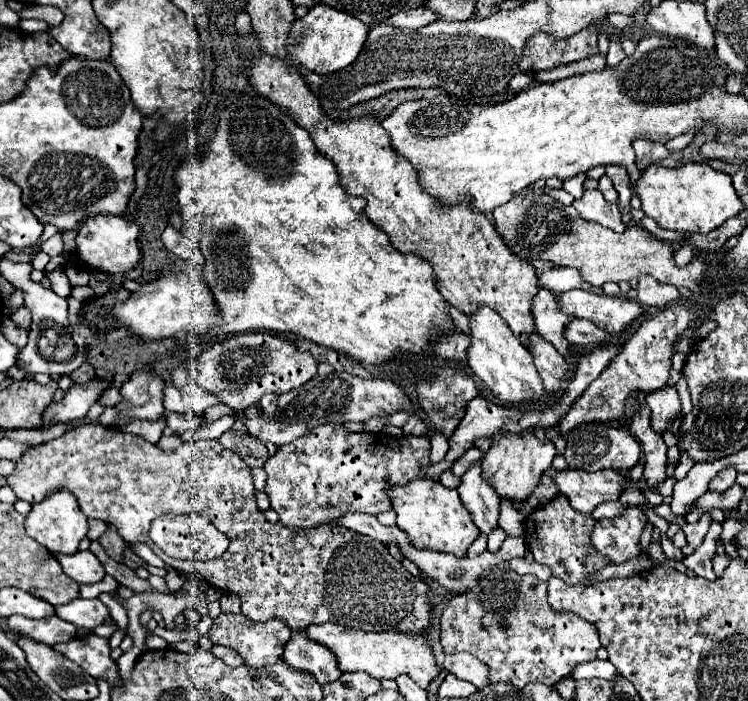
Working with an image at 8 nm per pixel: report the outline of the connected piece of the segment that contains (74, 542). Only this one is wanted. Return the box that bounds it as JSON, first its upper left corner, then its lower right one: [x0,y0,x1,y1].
[25,490,87,554]

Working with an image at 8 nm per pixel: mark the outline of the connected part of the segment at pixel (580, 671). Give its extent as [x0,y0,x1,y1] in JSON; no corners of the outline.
[571,660,617,680]

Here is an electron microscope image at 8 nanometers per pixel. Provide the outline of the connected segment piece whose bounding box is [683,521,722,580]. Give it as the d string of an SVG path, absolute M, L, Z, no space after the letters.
M713 521L703 540L703 544L691 554L691 556L685 557L683 564L693 570L697 576L703 576L703 578L709 578L709 580L715 580L715 572L711 568L711 558L715 554L715 546L717 546L717 538L721 536L722 525Z

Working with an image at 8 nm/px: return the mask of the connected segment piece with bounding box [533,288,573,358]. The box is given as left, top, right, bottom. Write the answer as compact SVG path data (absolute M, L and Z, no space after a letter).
M539 290L539 294L533 298L533 316L535 316L535 326L537 334L545 340L549 340L561 356L569 358L569 348L571 344L565 340L565 324L573 320L573 316L565 316L557 308L557 298L549 290Z

